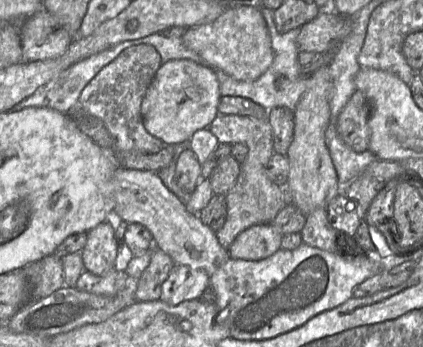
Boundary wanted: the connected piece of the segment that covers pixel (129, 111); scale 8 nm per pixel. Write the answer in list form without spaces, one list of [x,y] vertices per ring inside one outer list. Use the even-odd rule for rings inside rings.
[[[140,44],[122,51],[112,62],[103,67],[80,94],[78,105],[100,119],[122,151],[157,153],[165,147],[145,128],[141,104],[156,72],[162,65],[160,55],[150,45]]]

